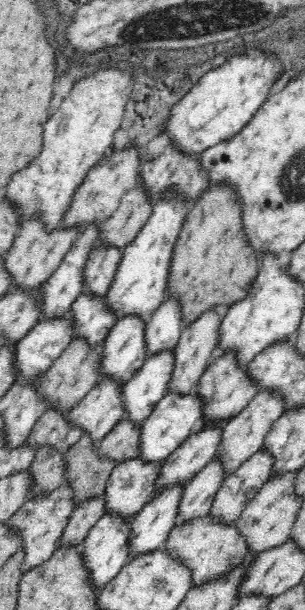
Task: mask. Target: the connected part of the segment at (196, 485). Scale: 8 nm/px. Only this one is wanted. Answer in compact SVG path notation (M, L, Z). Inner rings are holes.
M218 456L212 458L200 472L196 472L184 490L178 522L190 520L194 516L210 514L216 494L222 488L226 478L228 478L228 472L224 468L224 460Z

